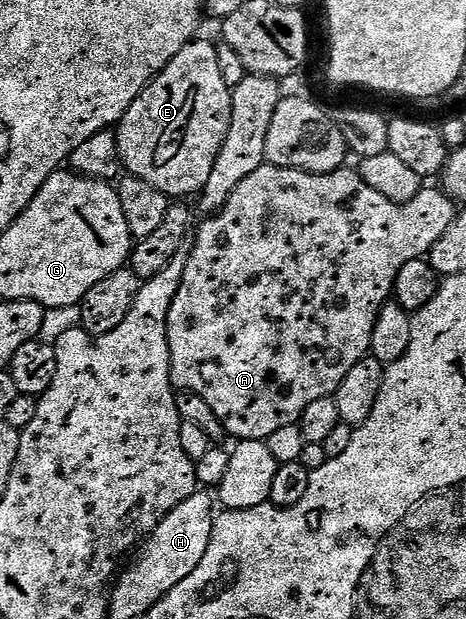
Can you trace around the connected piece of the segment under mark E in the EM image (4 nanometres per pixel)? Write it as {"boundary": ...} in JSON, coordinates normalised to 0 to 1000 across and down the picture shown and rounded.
{"boundary":[[[433,65],[408,66],[395,76],[395,82],[386,82],[386,89],[378,89],[378,95],[369,95],[369,102],[361,102],[361,108],[352,108],[352,115],[343,115],[343,121],[335,121],[335,128],[322,131],[322,139],[292,158],[283,166],[283,173],[275,173],[275,179],[249,204],[264,275],[277,284],[298,286],[309,296],[326,296],[345,312],[354,312],[367,321],[408,321],[399,318],[412,317],[410,320],[414,320],[418,315],[431,313],[438,296],[446,296],[446,283],[455,283],[464,250],[472,250],[472,244],[481,237],[481,225],[489,218],[489,205],[498,199],[498,147],[489,141],[489,134],[481,134],[481,126],[472,121],[472,107],[468,107],[464,97],[468,73],[461,68]]]}

